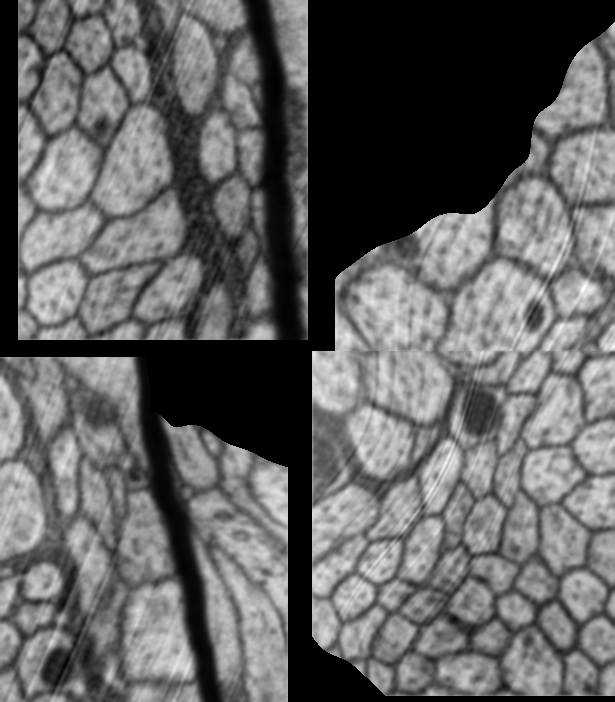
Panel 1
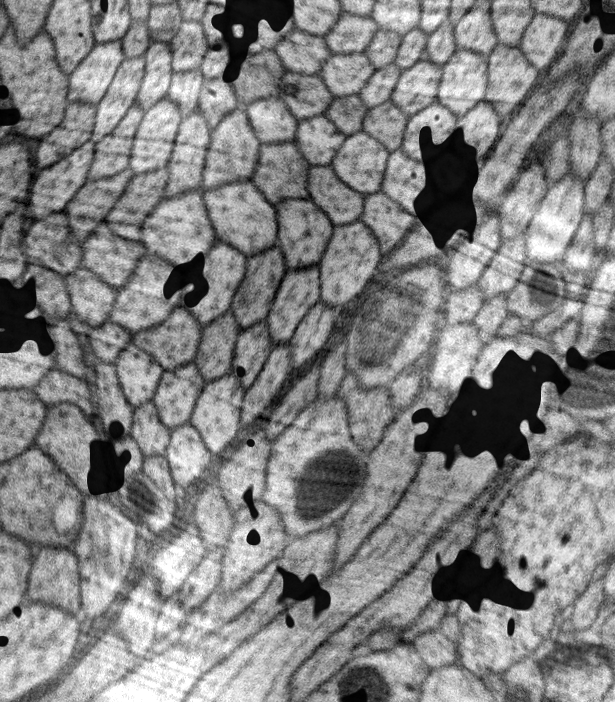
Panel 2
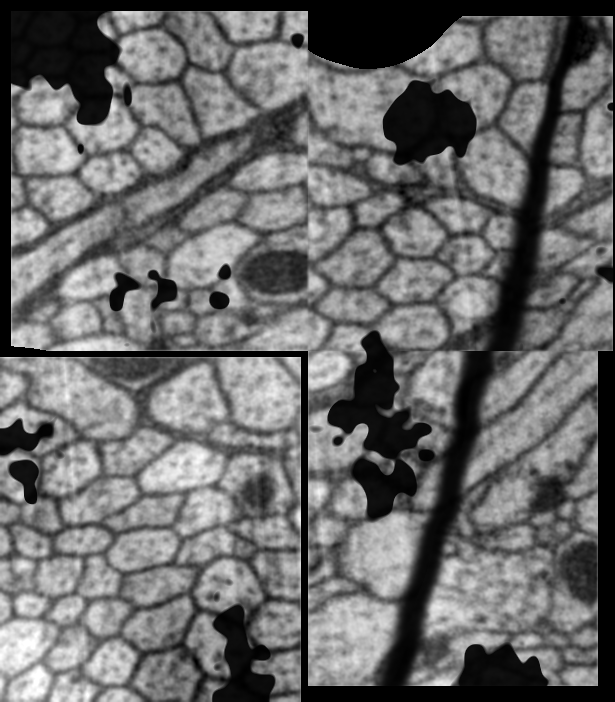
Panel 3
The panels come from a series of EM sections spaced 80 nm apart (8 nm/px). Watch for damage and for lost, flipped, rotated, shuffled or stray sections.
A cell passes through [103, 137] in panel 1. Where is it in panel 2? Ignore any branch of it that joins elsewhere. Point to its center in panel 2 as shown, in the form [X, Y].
[298, 293]

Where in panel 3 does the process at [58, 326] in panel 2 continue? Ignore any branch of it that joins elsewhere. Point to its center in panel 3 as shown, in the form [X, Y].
[395, 170]

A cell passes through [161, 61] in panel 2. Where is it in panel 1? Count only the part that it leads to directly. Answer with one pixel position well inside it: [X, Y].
[452, 569]

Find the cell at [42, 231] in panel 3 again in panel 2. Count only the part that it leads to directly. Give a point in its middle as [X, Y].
[542, 39]

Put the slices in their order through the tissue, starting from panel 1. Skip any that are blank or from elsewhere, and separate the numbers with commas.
1, 3, 2

